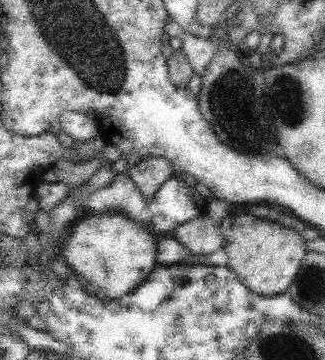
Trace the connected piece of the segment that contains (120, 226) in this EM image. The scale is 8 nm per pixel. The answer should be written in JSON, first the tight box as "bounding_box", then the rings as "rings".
{"bounding_box":[62,211,157,300],"rings":[[[104,211],[82,219],[65,235],[62,256],[88,294],[104,300],[126,296],[154,271],[157,263],[156,237],[145,225],[121,213]]]}

